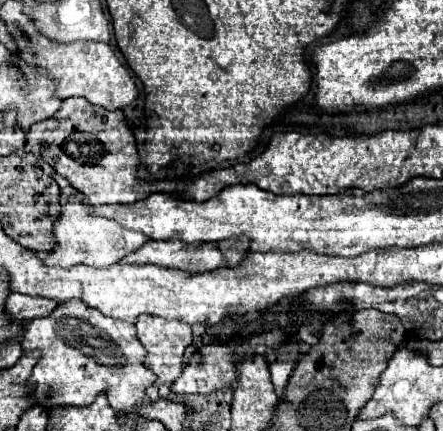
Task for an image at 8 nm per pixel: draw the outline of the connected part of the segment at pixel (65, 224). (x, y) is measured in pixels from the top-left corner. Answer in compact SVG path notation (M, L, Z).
M77 193L71 197L63 209L61 215L53 223L53 237L55 237L55 249L43 257L45 265L59 265L59 267L73 267L79 263L93 265L93 267L109 267L117 263L121 257L137 251L143 247L143 243L149 241L147 235L129 231L121 227L119 223L111 223L107 219L99 219L91 215L91 205L83 203L81 195Z

